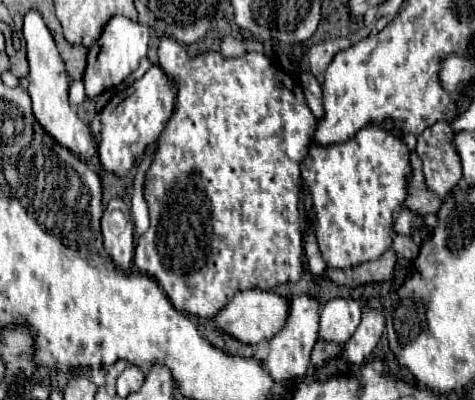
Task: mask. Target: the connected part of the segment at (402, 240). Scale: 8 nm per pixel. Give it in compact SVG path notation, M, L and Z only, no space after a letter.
M394 237L392 249L394 249L394 253L398 257L410 259L410 261L414 261L414 257L418 255L418 247L414 247L414 243L412 243L410 237Z

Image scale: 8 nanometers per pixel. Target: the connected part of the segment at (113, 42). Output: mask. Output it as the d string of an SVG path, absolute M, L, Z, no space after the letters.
M114 15L106 23L98 43L88 51L88 63L82 77L86 97L96 97L102 91L122 83L134 69L138 69L140 59L146 57L146 49L148 49L148 27L142 23L134 23L124 15Z

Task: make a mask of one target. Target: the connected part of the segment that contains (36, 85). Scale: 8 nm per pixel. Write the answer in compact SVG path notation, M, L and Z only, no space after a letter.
M26 13L24 17L24 39L26 39L26 49L28 49L28 61L30 61L30 85L28 85L28 93L32 97L32 111L36 121L46 129L46 133L50 133L62 147L70 149L80 161L90 161L92 155L98 151L98 143L94 141L88 125L78 117L78 113L74 109L70 109L68 103L68 77L66 77L66 69L64 69L64 61L56 49L56 43L50 35L50 31L46 29L40 13Z

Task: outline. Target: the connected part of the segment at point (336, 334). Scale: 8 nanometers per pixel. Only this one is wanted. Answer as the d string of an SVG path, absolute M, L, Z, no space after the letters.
M352 297L330 299L320 313L320 339L346 343L360 321L360 303Z

